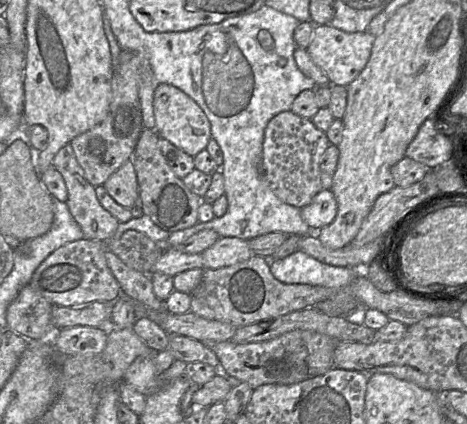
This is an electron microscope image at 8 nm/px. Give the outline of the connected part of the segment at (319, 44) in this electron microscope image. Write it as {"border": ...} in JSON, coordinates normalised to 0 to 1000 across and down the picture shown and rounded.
{"border":[[[672,59],[672,78],[655,120],[704,184],[709,200],[745,203],[788,149],[803,87],[788,73],[745,78],[707,59]]]}

